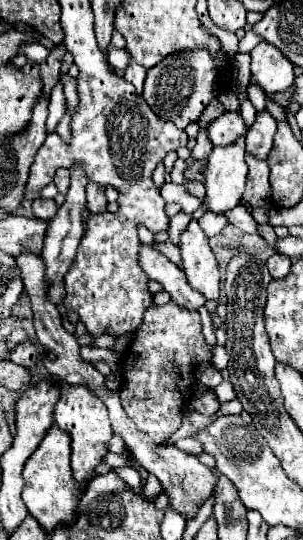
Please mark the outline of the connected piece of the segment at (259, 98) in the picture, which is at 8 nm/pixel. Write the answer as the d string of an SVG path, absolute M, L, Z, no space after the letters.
M251 82L248 87L248 98L253 104L256 112L261 112L266 108L266 96L265 92L257 83Z

